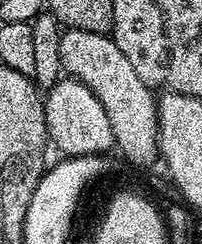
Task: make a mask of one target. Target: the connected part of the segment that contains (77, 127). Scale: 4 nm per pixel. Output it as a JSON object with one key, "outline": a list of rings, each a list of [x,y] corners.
{"outline":[[[62,77],[44,97],[46,112],[46,128],[48,141],[58,146],[62,155],[71,158],[83,156],[108,155],[108,150],[114,149],[113,133],[111,132],[111,120],[107,112],[103,110],[103,104],[95,96],[87,84],[83,84],[77,78]]]}

